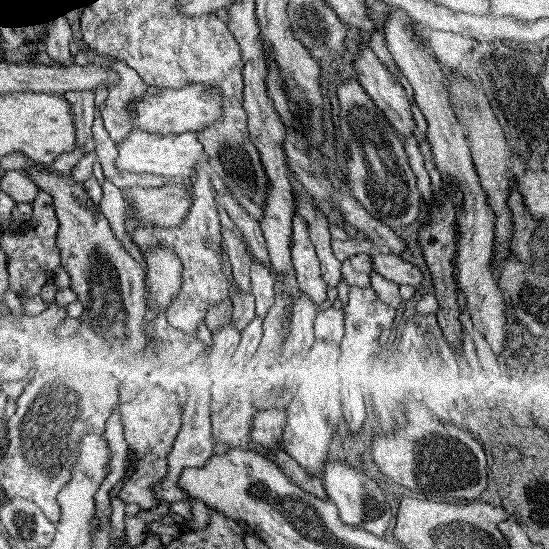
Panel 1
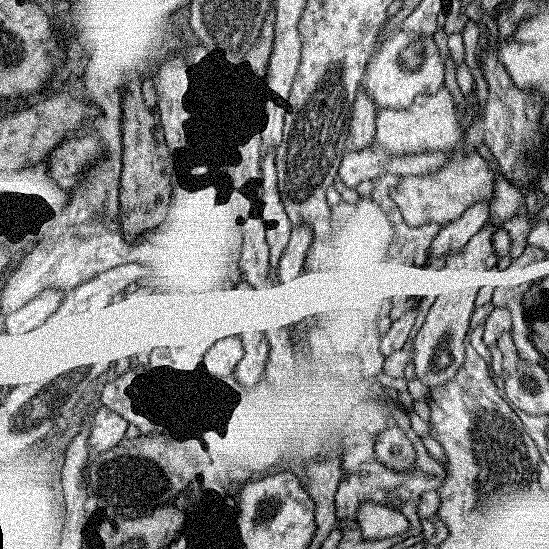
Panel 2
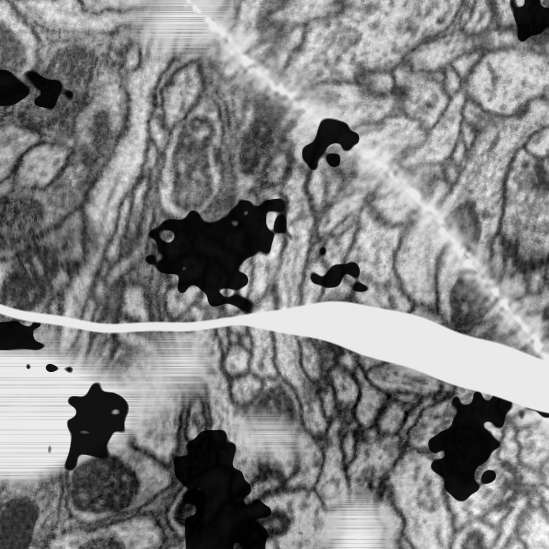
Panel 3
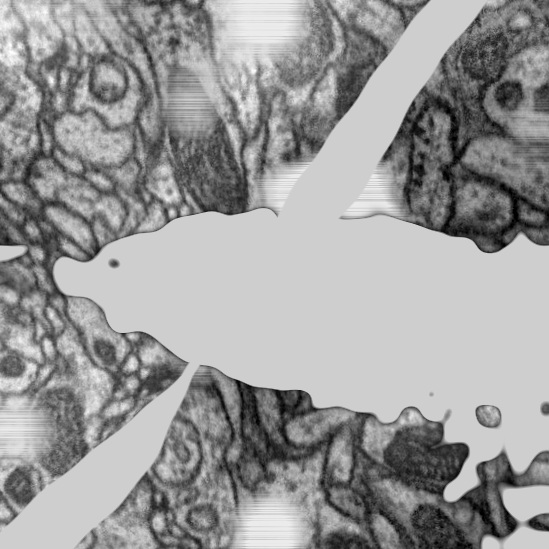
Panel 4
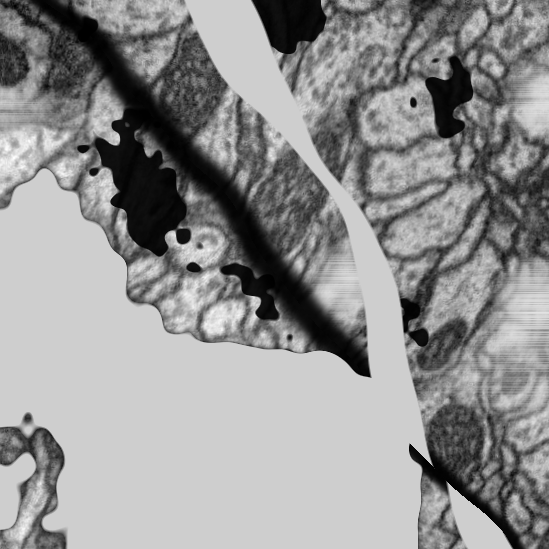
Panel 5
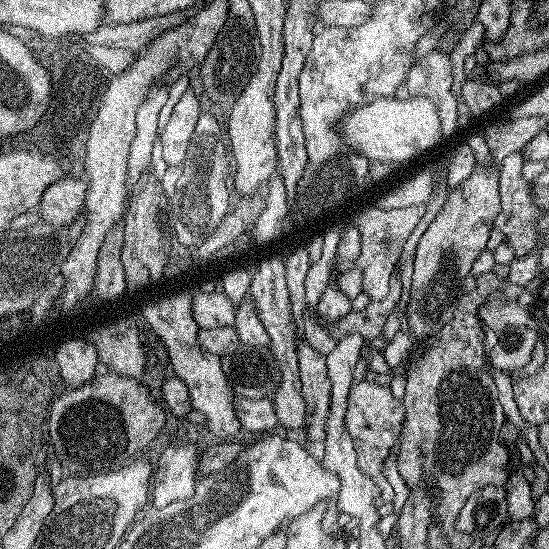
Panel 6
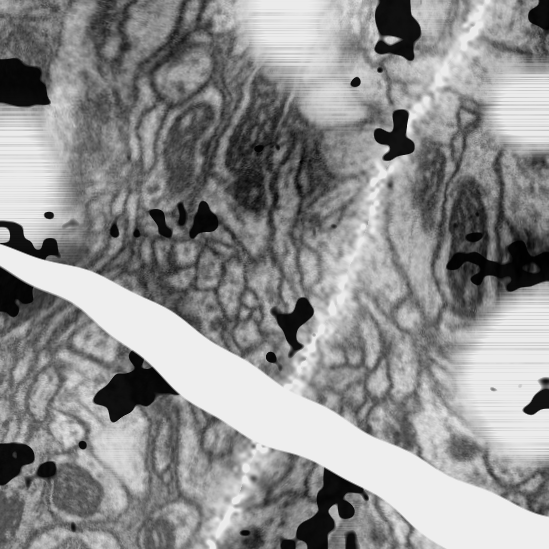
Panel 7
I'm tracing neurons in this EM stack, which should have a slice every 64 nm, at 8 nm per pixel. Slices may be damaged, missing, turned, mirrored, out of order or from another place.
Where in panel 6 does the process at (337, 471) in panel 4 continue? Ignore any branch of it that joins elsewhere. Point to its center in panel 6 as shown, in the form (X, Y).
(175, 393)

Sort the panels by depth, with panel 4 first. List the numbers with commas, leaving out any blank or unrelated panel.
4, 2, 5, 6, 1, 3, 7

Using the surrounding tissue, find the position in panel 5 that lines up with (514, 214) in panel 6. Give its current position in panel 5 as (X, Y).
(533, 246)

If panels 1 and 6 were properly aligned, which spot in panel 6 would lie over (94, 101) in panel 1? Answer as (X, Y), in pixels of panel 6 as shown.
(463, 101)

